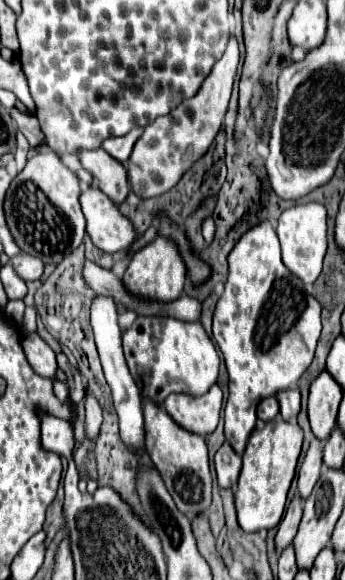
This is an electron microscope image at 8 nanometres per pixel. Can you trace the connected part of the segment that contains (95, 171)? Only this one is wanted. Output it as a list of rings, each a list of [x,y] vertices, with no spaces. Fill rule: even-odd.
[[[104,149],[78,151],[78,159],[84,169],[88,169],[98,183],[98,187],[116,203],[122,205],[128,197],[128,179],[124,165],[112,159]]]

